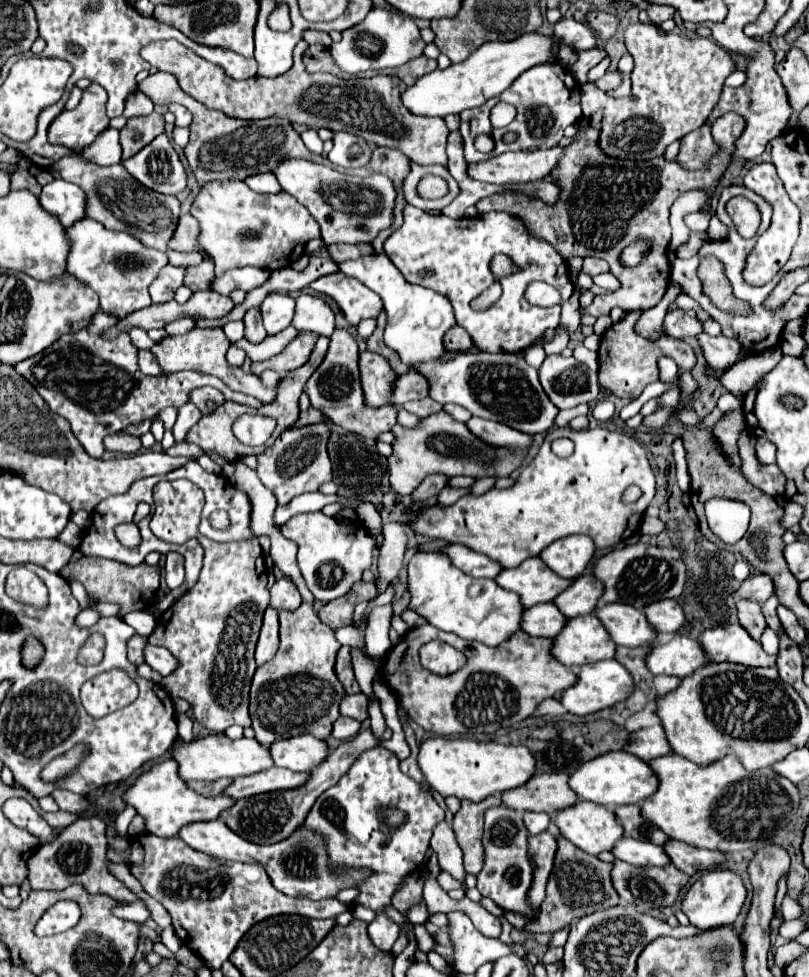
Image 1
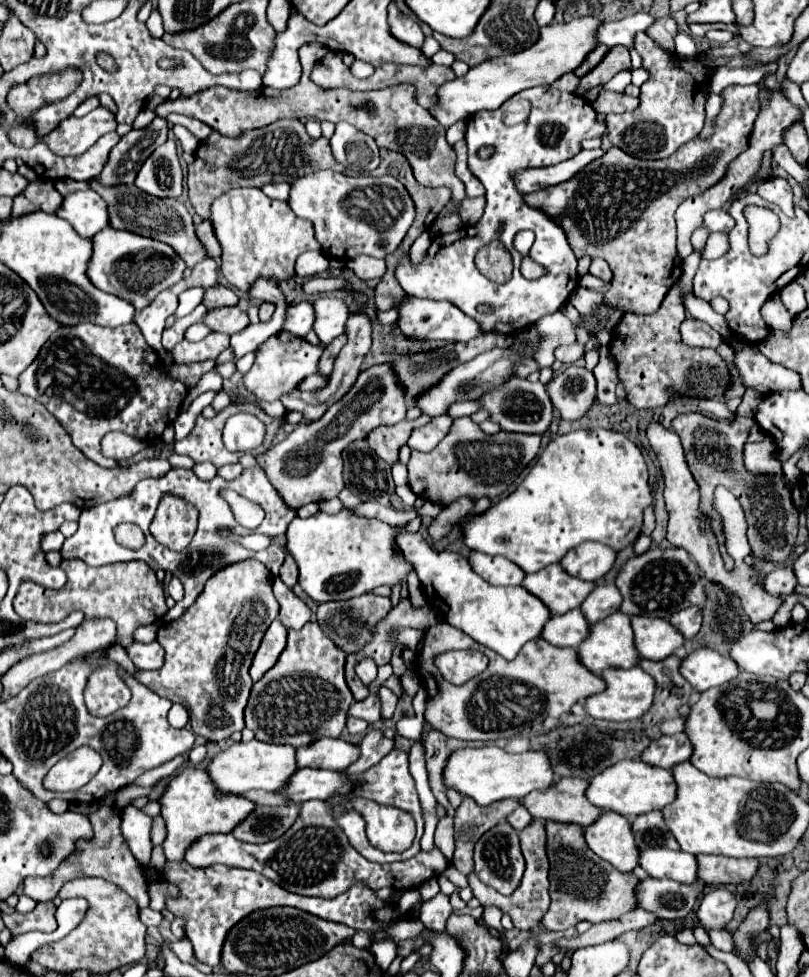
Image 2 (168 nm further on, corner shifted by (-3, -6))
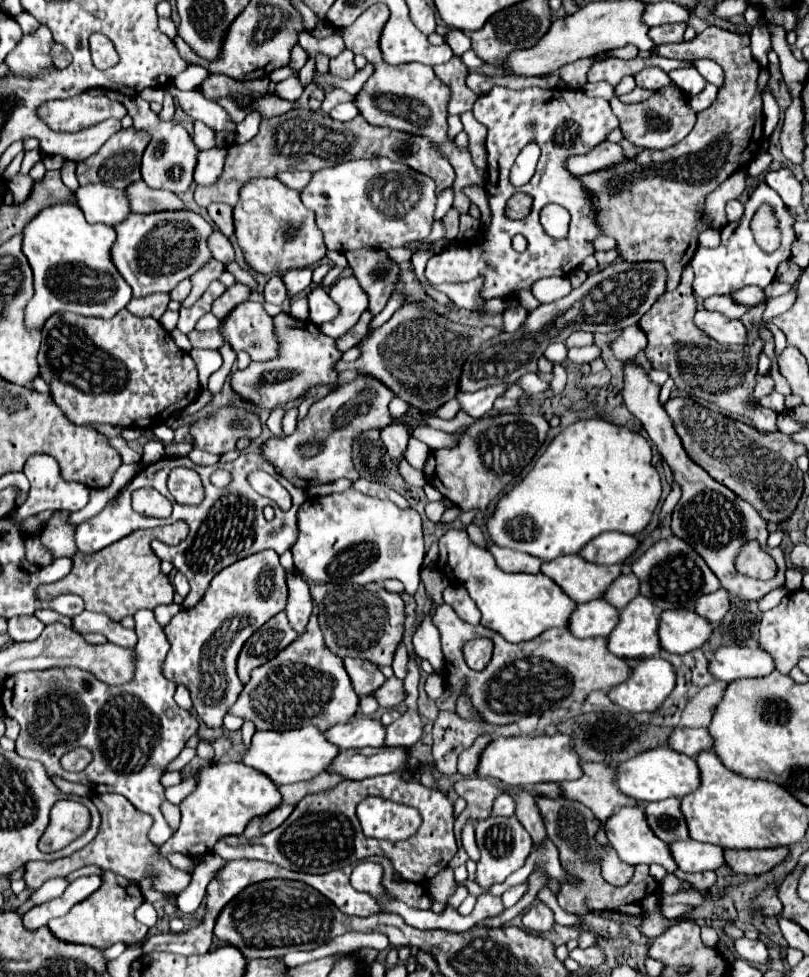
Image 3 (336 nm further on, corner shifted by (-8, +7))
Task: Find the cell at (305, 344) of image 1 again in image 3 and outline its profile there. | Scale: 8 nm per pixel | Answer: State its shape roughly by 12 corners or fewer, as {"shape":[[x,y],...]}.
{"shape":[[275,316],[281,354],[231,374],[273,410],[339,382],[341,352],[311,320]]}

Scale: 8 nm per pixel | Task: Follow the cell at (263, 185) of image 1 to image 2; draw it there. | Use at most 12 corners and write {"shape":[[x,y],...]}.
{"shape":[[268,183],[262,191],[272,199],[288,199],[288,183]]}

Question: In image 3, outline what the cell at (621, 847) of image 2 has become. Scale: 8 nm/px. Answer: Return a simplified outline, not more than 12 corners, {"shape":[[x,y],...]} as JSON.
{"shape":[[621,808],[607,838],[627,864],[677,870],[643,808]]}

